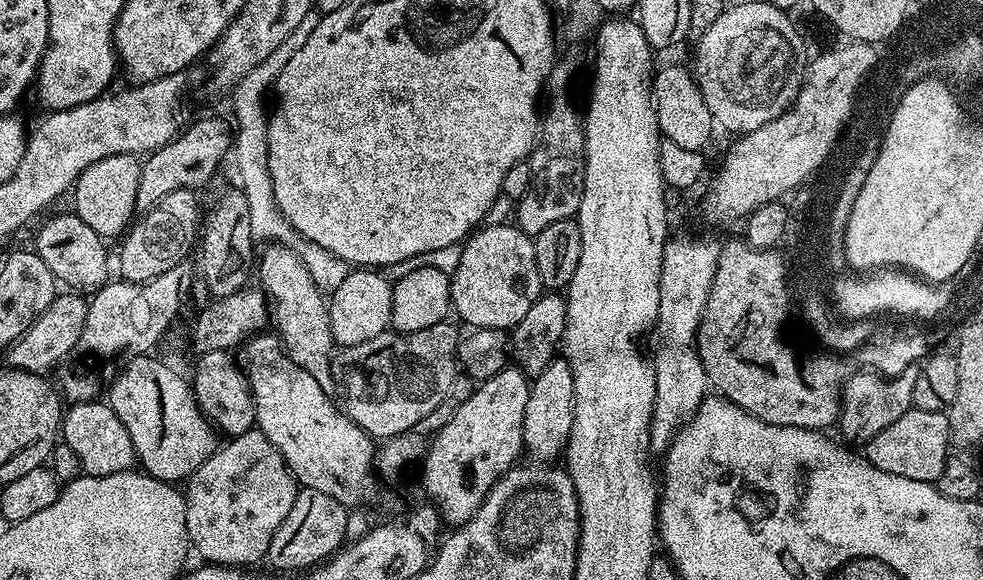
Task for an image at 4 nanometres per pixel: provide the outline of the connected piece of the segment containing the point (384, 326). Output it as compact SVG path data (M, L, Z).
M367 266L352 270L342 284L330 294L328 313L330 314L330 330L333 341L340 348L356 347L360 342L389 331L392 323L392 285L385 273Z

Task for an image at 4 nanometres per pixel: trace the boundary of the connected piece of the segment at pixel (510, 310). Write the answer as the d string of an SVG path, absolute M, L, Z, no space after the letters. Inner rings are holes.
M515 223L490 224L475 229L459 249L460 261L456 273L450 276L452 308L469 324L469 329L511 330L526 318L526 310L542 295L538 262L534 262L534 240Z

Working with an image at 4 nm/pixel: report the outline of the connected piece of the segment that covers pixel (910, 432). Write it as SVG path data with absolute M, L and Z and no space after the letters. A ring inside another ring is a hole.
M913 406L898 422L886 426L882 434L867 441L866 455L870 463L886 474L898 474L902 478L914 478L914 482L935 482L942 474L950 455L950 437L952 431L948 425L947 415L943 412L931 412Z

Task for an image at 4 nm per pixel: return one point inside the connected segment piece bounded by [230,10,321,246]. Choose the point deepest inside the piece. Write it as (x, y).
(249, 149)

